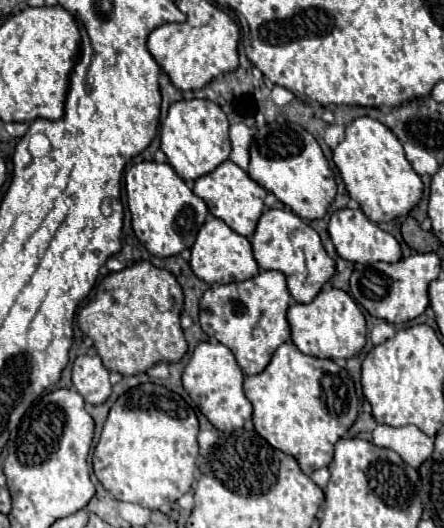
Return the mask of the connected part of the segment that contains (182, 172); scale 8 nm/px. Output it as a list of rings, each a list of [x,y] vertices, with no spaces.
[[[194,98],[174,102],[160,126],[160,148],[168,156],[168,164],[182,180],[196,180],[204,174],[210,174],[224,160],[228,160],[232,152],[228,138],[228,118],[220,106],[210,100]]]

